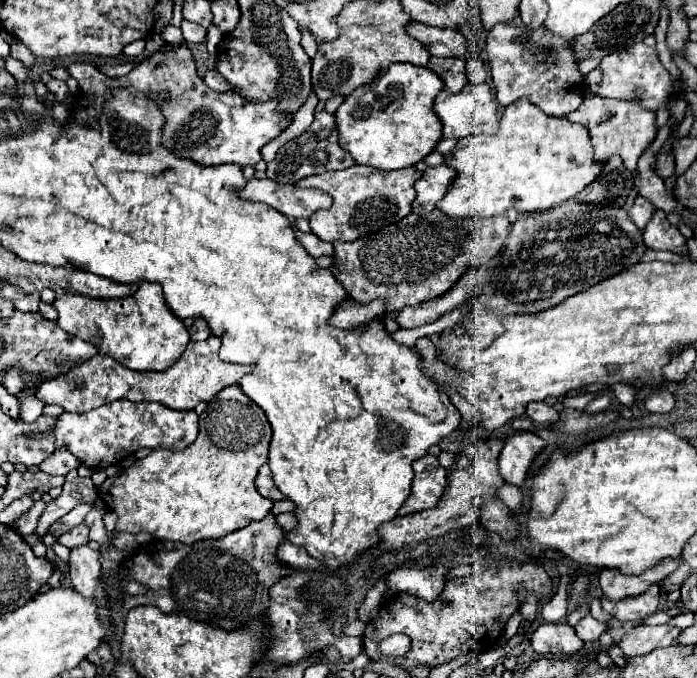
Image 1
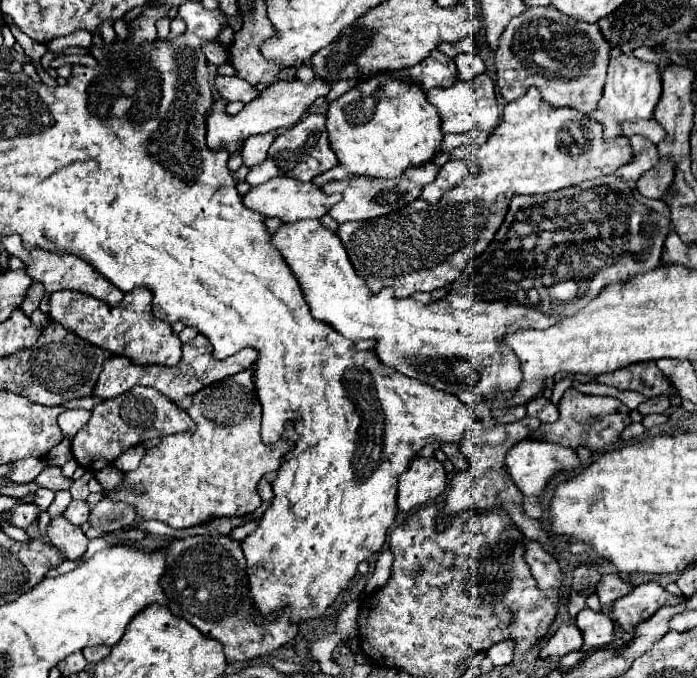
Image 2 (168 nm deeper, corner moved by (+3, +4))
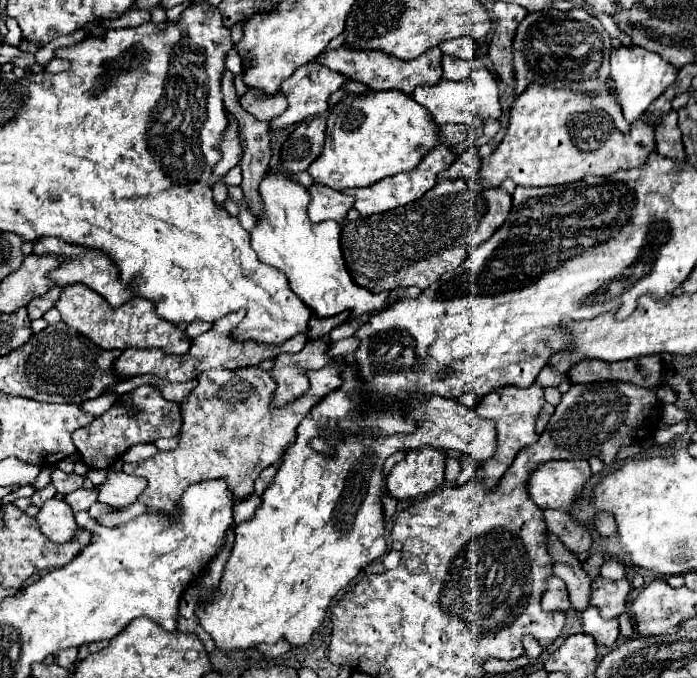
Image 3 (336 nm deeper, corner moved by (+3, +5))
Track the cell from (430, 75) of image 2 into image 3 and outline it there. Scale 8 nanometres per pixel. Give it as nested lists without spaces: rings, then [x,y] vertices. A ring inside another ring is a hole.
[[[342,45],[334,51],[326,51],[316,59],[316,63],[326,65],[332,71],[344,73],[348,79],[356,79],[356,81],[368,85],[370,89],[376,89],[376,91],[398,89],[398,91],[404,91],[408,95],[414,93],[414,89],[418,85],[428,85],[428,83],[442,79],[440,61],[442,61],[442,51],[438,47],[428,49],[426,53],[422,53],[420,57],[416,57],[412,61],[402,61],[402,59],[396,59],[396,57],[384,53],[384,51],[360,51],[360,49],[352,49],[346,45]]]

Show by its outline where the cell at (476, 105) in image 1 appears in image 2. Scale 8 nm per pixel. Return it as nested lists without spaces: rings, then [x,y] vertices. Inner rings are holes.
[[[480,74],[478,78],[474,78],[470,82],[458,80],[450,88],[434,88],[434,90],[428,90],[426,96],[428,96],[428,102],[432,106],[436,106],[438,112],[440,112],[444,134],[446,132],[462,132],[464,134],[464,132],[470,132],[472,128],[490,132],[500,122],[496,94],[494,94],[494,82],[486,74]]]

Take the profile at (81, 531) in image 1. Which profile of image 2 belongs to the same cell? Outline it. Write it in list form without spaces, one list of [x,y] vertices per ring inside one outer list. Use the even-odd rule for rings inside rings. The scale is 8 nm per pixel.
[[[72,500],[72,504],[64,512],[64,518],[74,526],[84,526],[88,522],[88,514],[90,514],[90,508],[86,506],[86,502]]]

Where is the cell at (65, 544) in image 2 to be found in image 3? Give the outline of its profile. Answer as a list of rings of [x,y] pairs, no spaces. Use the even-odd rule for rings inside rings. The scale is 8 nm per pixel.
[[[48,499],[36,515],[40,531],[54,543],[66,543],[74,537],[78,525],[74,513],[64,499]]]

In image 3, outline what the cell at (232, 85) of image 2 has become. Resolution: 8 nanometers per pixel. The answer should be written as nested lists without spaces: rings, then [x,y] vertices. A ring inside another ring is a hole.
[[[248,89],[240,103],[242,103],[242,107],[244,107],[250,115],[254,115],[258,121],[272,121],[274,117],[278,117],[280,113],[284,113],[286,107],[288,107],[286,97],[276,95],[276,97],[258,99],[258,91],[254,91],[254,89]]]

